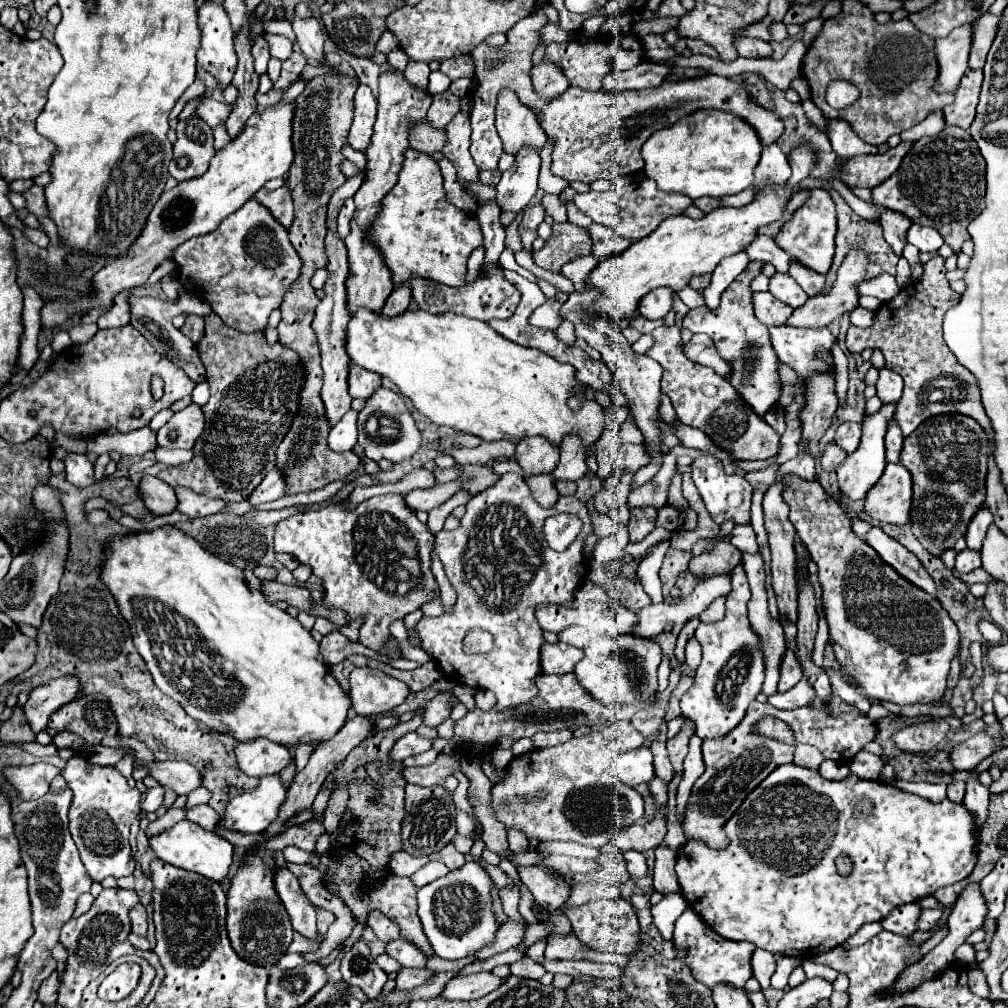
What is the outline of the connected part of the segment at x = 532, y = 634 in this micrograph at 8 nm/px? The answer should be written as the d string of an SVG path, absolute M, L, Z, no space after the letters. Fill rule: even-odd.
M505 473L497 485L493 485L489 491L483 491L481 495L471 497L467 503L467 513L461 519L459 529L455 531L441 531L435 537L435 551L441 559L447 579L457 591L457 603L453 613L445 613L433 619L421 619L417 623L417 633L421 639L421 649L435 659L435 663L441 667L445 679L469 685L473 689L489 689L497 697L497 711L507 711L509 707L519 707L529 703L537 697L535 679L541 675L541 647L545 643L543 629L537 623L535 609L541 605L551 603L563 603L571 601L575 597L575 591L583 583L581 567L583 561L583 539L591 535L591 517L587 511L587 505L581 501L575 501L573 497L561 497L559 503L553 509L543 509L533 497L525 483L525 479L517 473ZM557 513L575 513L583 521L581 535L565 549L565 551L553 551L545 543L543 537L543 521ZM471 629L483 629L489 631L495 637L495 647L491 653L485 655L469 655L463 651L463 639Z

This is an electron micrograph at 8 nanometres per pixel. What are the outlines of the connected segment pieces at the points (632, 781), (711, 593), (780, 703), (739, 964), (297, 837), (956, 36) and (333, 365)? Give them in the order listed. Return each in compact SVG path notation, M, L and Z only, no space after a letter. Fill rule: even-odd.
M643 745L643 747L637 747L633 751L627 751L627 753L619 755L615 775L629 787L651 781L655 777L651 749Z
M731 573L715 575L709 579L703 579L695 585L695 589L683 597L681 601L661 601L651 603L649 607L641 609L639 623L635 627L635 635L639 637L657 637L663 633L667 625L685 625L687 621L699 617L717 597L727 597L731 593Z
M803 677L793 689L787 693L777 693L769 697L769 703L777 709L795 709L795 707L805 707L815 699L815 689L809 685L809 679Z
M695 913L691 915L681 915L675 923L675 933L673 933L673 943L677 945L677 951L681 955L681 961L687 963L687 967L693 971L693 977L699 979L707 987L715 987L719 983L727 983L733 987L743 987L751 977L751 955L755 951L755 945L749 941L723 941L719 935L713 935L709 927L697 919Z
M309 821L309 823L303 823L303 825L289 827L283 835L267 840L265 845L267 849L275 851L283 851L285 847L293 845L293 847L299 847L299 849L311 853L315 849L315 839L321 833L325 833L323 823Z
M973 23L953 29L947 37L935 41L939 61L937 91L955 91L967 71L967 57L973 43Z
M359 169L357 175L349 177L329 199L329 209L327 209L327 237L325 237L325 253L327 253L327 265L325 269L329 271L329 277L325 281L325 297L315 309L313 317L313 331L321 349L321 367L323 367L323 389L321 389L321 399L325 405L325 417L329 425L337 425L339 419L351 409L351 395L347 393L347 377L349 377L349 355L345 351L345 333L347 333L347 323L349 323L349 311L345 311L345 279L347 279L347 255L345 255L345 243L337 235L335 229L335 219L339 209L343 207L343 201L347 197L353 197L361 183L365 181L365 169Z

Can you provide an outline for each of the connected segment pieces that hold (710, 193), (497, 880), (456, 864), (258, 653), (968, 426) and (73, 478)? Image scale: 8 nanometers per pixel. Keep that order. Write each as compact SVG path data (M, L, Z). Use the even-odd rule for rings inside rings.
M699 111L681 119L673 127L665 131L655 131L647 143L643 145L643 161L645 161L645 175L657 183L661 191L667 193L681 193L691 199L697 197L723 197L741 193L753 183L753 169L761 157L761 143L747 123L735 119L725 111Z
M482 857L479 863L489 873L498 889L502 889L509 884L508 876L499 866L489 865L486 861L483 861Z
M449 843L449 845L445 845L441 851L437 851L437 853L433 853L429 859L437 859L437 861L443 861L445 865L447 865L447 869L449 871L455 871L455 869L459 869L463 863L465 863L465 857Z
M165 525L163 529L153 529L153 531L143 531L143 533L135 533L135 535L125 535L125 537L113 537L109 543L109 549L105 551L105 559L103 559L103 577L105 585L109 587L109 591L113 593L121 615L129 621L129 625L133 627L133 643L139 651L139 655L143 657L143 661L147 663L147 669L153 675L155 685L167 693L169 697L173 697L175 701L181 703L181 707L187 711L187 715L191 715L193 719L205 723L207 727L211 727L213 731L225 733L235 737L237 741L249 741L249 743L237 743L235 747L235 755L237 755L237 763L241 767L241 771L249 777L265 777L265 775L277 775L279 771L283 771L287 765L293 763L293 755L287 747L293 745L313 745L313 743L323 743L329 741L333 735L337 735L337 731L345 725L347 721L347 713L351 709L351 699L349 695L343 691L343 687L339 685L339 681L329 673L329 667L325 665L321 653L319 653L319 643L311 637L311 633L291 615L287 615L285 611L277 609L275 605L271 605L263 593L253 591L247 587L243 571L233 567L231 563L225 563L223 559L217 559L215 555L207 553L195 539L189 539L185 533Z
M961 413L929 417L921 427L905 437L901 465L909 469L915 483L911 507L913 535L931 555L939 557L965 537L971 519L985 503L987 433L975 419ZM929 495L945 495L951 497L953 503L923 503Z
M67 455L65 459L65 473L67 473L67 481L73 483L75 487L91 487L95 485L95 473L93 473L93 465L87 461L85 455Z

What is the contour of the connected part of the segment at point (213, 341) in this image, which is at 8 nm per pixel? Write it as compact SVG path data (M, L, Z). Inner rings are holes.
M213 313L205 317L205 335L197 351L207 369L211 391L211 399L203 407L205 429L193 447L193 461L161 471L159 479L173 489L189 487L199 495L245 501L261 483L265 471L275 467L275 451L297 415L305 367L289 347L269 345L263 331L249 335L235 331Z

